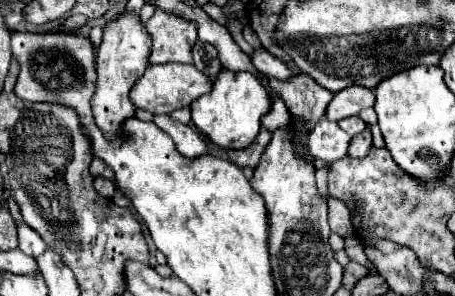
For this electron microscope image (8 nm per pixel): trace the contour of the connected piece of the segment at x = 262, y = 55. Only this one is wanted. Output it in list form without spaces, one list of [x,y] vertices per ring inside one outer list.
[[[256,49],[250,59],[252,59],[254,67],[260,73],[264,73],[266,77],[274,77],[274,79],[280,79],[280,81],[288,81],[288,79],[292,79],[296,75],[286,63],[282,63],[282,59],[270,55],[266,49]]]

